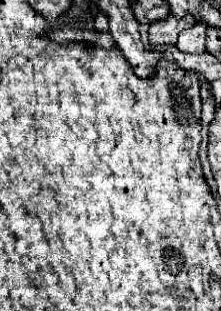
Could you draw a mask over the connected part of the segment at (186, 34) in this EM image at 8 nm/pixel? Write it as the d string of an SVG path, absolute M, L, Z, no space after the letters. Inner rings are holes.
M195 21L191 29L179 33L177 47L185 53L203 53L205 51L205 23Z

